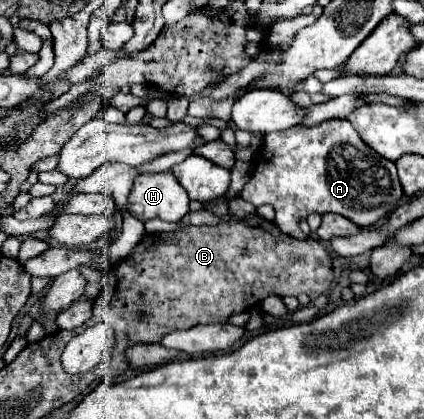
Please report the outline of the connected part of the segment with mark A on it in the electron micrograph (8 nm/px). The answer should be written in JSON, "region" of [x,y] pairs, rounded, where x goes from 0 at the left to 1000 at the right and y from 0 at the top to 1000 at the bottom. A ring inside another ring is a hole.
{"region":[[[785,282],[752,301],[691,301],[630,320],[597,415],[568,453],[568,473],[601,496],[639,487],[653,506],[653,539],[691,568],[715,568],[705,549],[710,516],[790,506],[847,544],[866,544],[941,492],[950,453],[932,391],[894,377],[889,363],[847,329],[828,291]],[[866,444],[884,444],[889,458],[870,463]]]}

